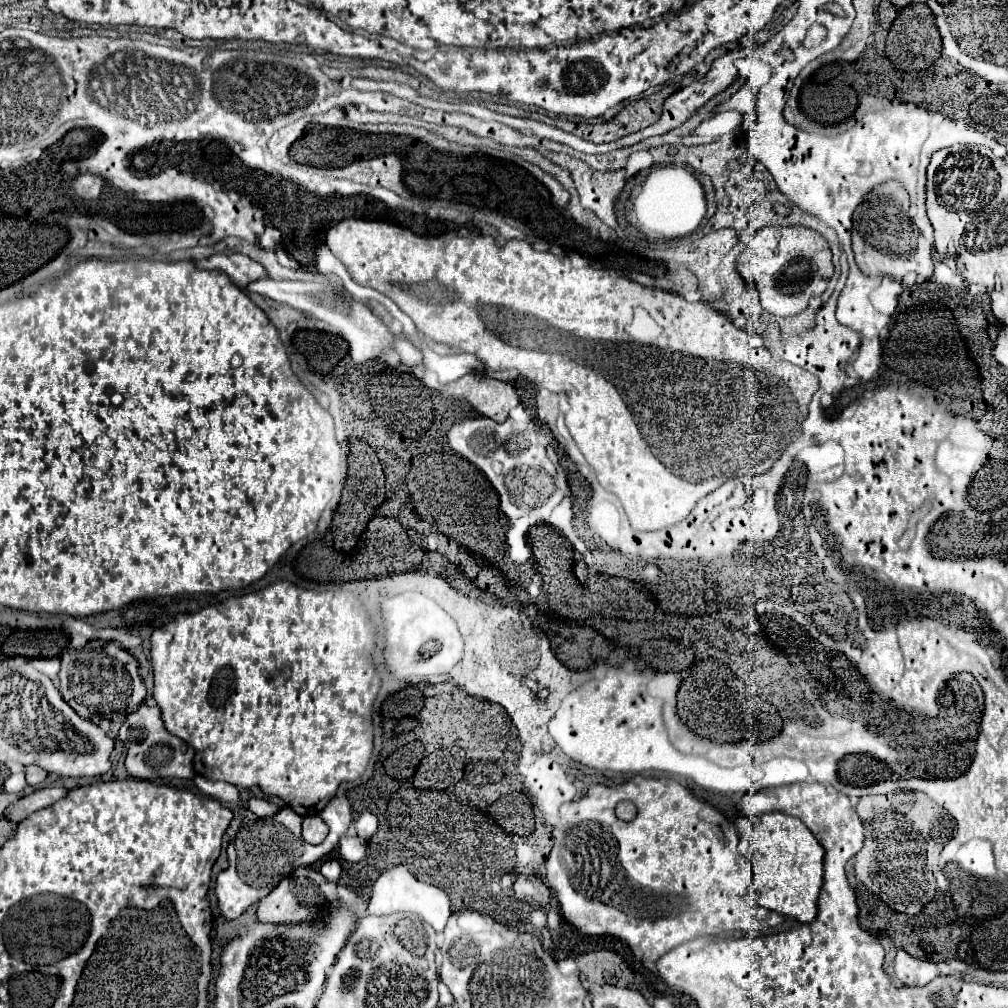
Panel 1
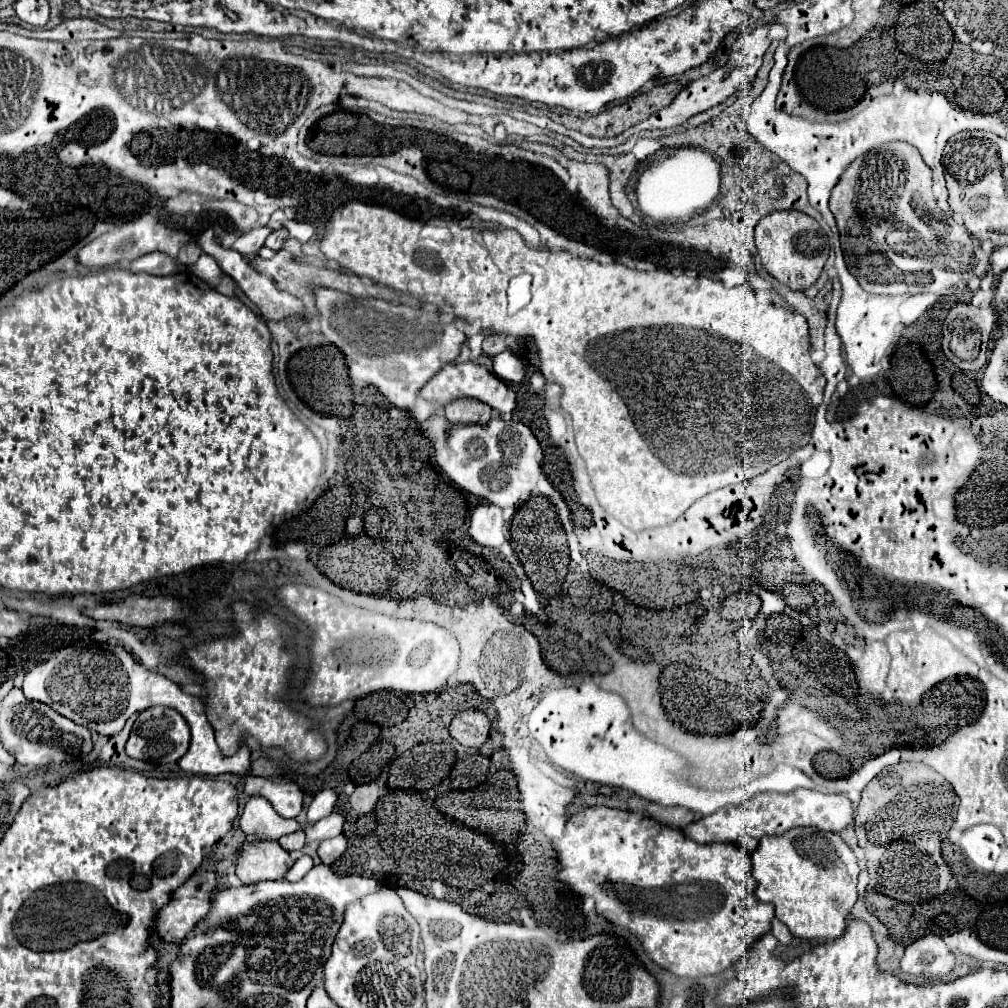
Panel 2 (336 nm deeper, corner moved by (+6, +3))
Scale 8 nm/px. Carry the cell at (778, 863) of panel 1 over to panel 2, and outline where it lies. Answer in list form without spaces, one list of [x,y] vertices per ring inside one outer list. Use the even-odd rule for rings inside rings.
[[[794,828],[780,836],[764,836],[760,842],[744,835],[736,845],[754,851],[751,863],[752,876],[758,884],[756,898],[774,904],[776,918],[784,922],[794,936],[830,940],[844,932],[846,916],[858,896],[856,882],[860,866],[854,852],[838,834],[820,832],[816,828]]]

